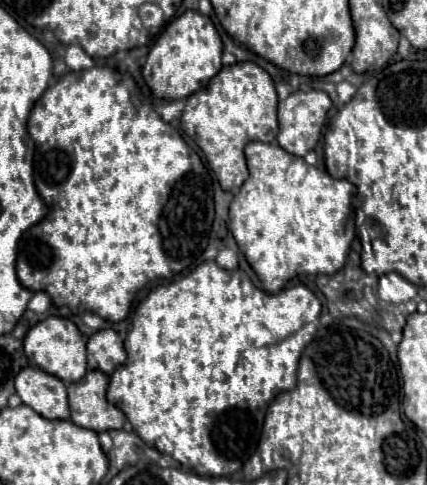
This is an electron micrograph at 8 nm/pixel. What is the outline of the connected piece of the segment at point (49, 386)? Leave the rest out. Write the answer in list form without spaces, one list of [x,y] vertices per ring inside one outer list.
[[[26,368],[16,378],[16,392],[22,402],[48,420],[68,420],[66,384],[40,368]]]

